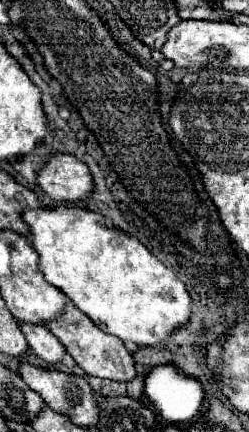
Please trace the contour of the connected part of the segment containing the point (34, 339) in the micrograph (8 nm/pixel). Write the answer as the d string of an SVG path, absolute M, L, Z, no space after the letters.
M21 323L21 331L31 347L31 351L41 357L47 363L61 363L61 357L65 355L65 347L59 345L57 337L49 333L45 325L31 325L31 323Z

